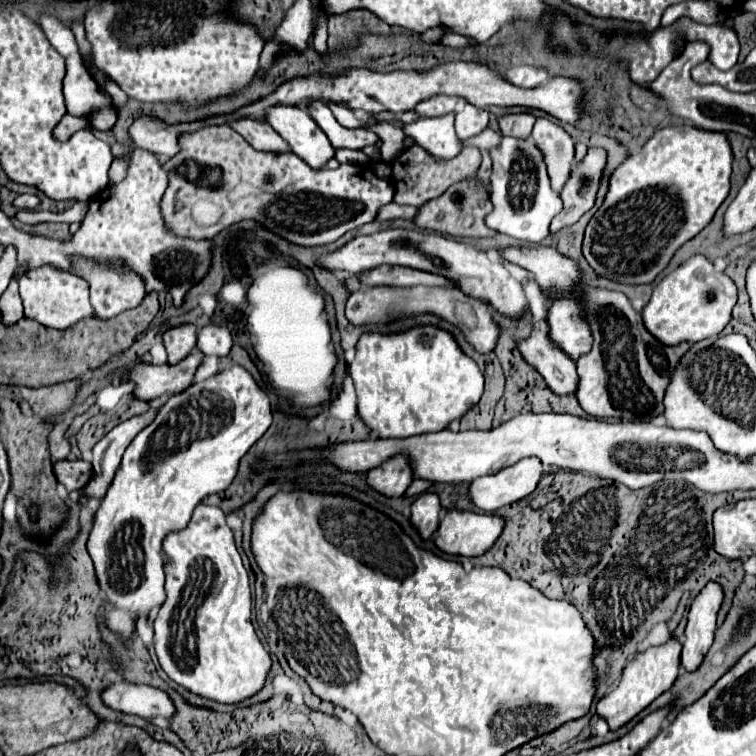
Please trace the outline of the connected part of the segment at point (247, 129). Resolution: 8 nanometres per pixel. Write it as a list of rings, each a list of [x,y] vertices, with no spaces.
[[[239,118],[235,120],[235,130],[253,144],[255,150],[267,150],[267,152],[287,152],[289,144],[277,136],[277,132],[265,122],[257,118]]]

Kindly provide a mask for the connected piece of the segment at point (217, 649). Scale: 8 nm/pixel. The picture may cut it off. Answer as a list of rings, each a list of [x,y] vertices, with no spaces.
[[[199,504],[193,510],[189,524],[183,532],[171,532],[163,540],[165,562],[165,592],[167,598],[155,618],[155,654],[159,664],[177,684],[189,688],[195,694],[213,698],[217,702],[235,704],[259,692],[271,668],[269,652],[261,646],[255,628],[251,624],[251,588],[247,570],[243,568],[241,554],[235,546],[233,532],[227,526],[225,512],[219,506]]]

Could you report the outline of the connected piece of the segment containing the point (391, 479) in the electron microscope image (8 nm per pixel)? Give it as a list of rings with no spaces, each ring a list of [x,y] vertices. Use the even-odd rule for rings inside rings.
[[[391,456],[385,464],[367,472],[367,480],[385,496],[403,496],[413,482],[413,470],[409,468],[409,460],[405,460],[405,456]]]

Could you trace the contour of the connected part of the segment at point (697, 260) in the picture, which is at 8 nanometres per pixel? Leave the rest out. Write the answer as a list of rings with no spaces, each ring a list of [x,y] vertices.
[[[697,254],[697,256],[691,256],[685,264],[681,264],[677,270],[673,270],[671,274],[667,274],[655,288],[653,288],[653,294],[651,294],[651,300],[649,304],[643,308],[643,322],[645,322],[645,328],[663,344],[669,344],[669,346],[675,346],[683,340],[687,342],[699,342],[703,338],[715,338],[719,336],[719,332],[727,326],[727,322],[731,320],[731,310],[737,302],[737,286],[735,282],[725,274],[725,272],[719,272],[715,270],[713,262],[707,260],[705,256]]]

